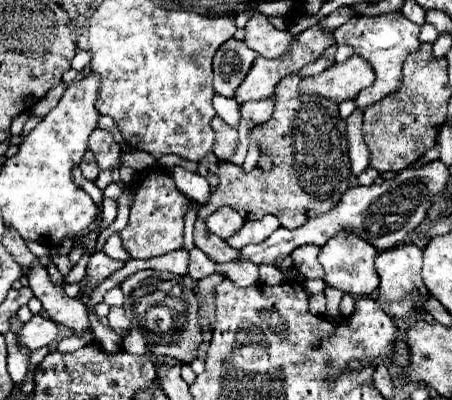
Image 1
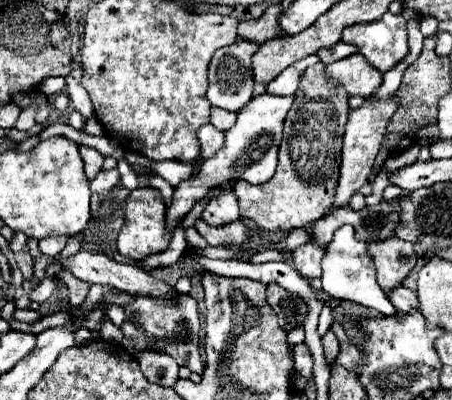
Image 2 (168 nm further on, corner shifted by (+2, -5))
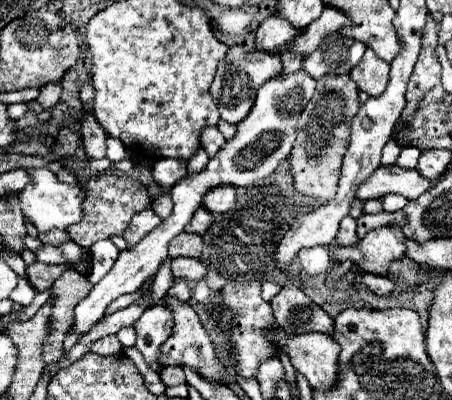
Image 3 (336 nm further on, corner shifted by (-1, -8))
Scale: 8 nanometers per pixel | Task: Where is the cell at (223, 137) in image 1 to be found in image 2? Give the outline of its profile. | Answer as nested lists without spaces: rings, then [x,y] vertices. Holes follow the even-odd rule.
[[[211,123],[203,125],[197,135],[199,135],[199,141],[201,141],[201,157],[203,159],[209,159],[209,157],[213,157],[213,153],[217,153],[217,151],[223,149],[225,133],[217,131]]]

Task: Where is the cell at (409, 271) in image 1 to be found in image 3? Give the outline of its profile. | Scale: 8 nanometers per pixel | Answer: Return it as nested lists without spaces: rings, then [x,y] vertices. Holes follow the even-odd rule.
[[[376,228],[360,240],[360,248],[338,248],[338,260],[350,260],[360,264],[364,272],[386,276],[392,260],[404,256],[404,234],[400,228]]]

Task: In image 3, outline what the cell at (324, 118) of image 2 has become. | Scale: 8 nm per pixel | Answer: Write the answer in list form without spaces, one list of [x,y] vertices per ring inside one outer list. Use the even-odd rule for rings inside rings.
[[[326,74],[318,80],[316,92],[312,100],[306,104],[300,120],[298,120],[298,138],[290,152],[290,170],[294,176],[296,188],[316,198],[316,204],[326,204],[336,194],[336,184],[340,178],[340,164],[344,160],[344,152],[348,150],[350,122],[360,108],[358,86],[350,76]]]

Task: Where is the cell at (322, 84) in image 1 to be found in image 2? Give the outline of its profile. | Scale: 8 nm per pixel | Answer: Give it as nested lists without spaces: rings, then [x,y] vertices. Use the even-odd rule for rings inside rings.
[[[359,53],[349,55],[341,61],[329,63],[325,67],[327,75],[337,81],[341,87],[345,87],[345,91],[349,95],[361,95],[361,97],[369,97],[383,81],[381,73],[371,67],[367,63],[367,59]]]

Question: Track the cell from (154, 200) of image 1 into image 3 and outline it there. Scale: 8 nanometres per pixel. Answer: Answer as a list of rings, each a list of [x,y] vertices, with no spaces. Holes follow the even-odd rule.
[[[146,208],[146,210],[138,212],[138,214],[132,218],[132,222],[128,224],[126,232],[124,232],[124,238],[126,238],[126,242],[128,242],[128,248],[136,246],[136,244],[138,244],[148,232],[152,232],[160,222],[162,222],[162,220],[154,214],[152,208]]]

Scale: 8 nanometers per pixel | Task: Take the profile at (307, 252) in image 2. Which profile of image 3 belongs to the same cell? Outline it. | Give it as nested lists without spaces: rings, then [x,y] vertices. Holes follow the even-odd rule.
[[[314,246],[314,248],[300,250],[298,252],[298,260],[300,260],[302,268],[306,270],[306,274],[310,274],[310,276],[324,274],[330,268],[328,248],[324,248],[324,246]]]

